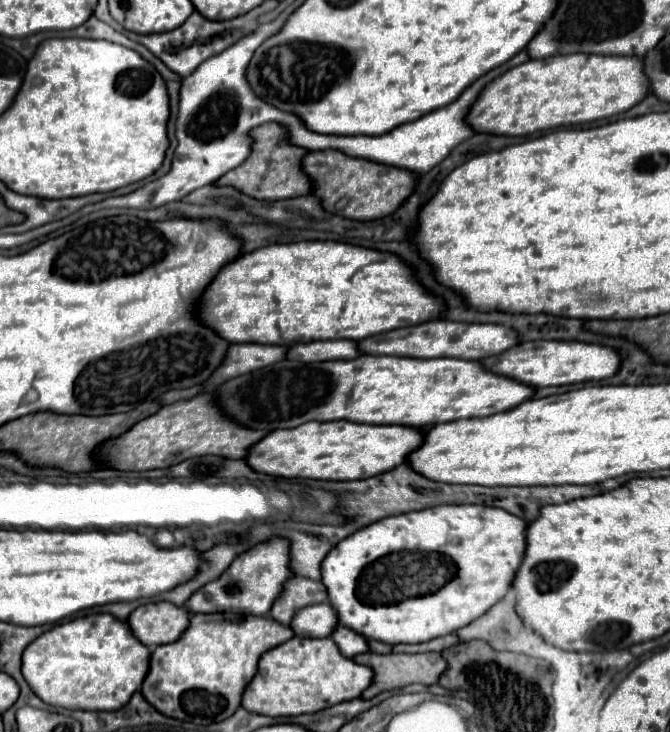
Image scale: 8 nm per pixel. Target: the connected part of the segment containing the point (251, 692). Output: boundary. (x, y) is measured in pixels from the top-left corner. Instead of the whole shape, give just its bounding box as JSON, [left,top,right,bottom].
[241,638,373,716]

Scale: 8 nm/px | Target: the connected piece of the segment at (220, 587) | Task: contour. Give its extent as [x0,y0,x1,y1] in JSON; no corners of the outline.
[185,538,291,616]

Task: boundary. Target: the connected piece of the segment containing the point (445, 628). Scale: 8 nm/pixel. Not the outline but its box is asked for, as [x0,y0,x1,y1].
[321,504,527,644]

